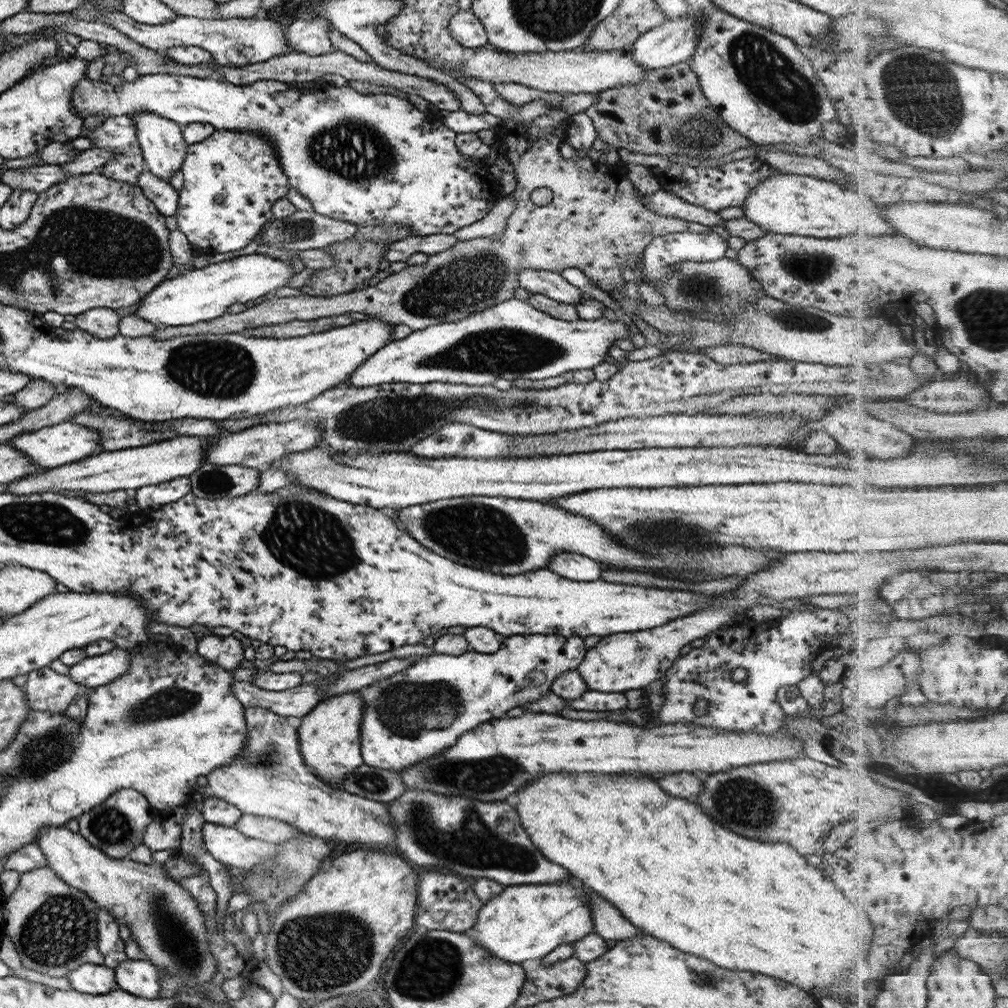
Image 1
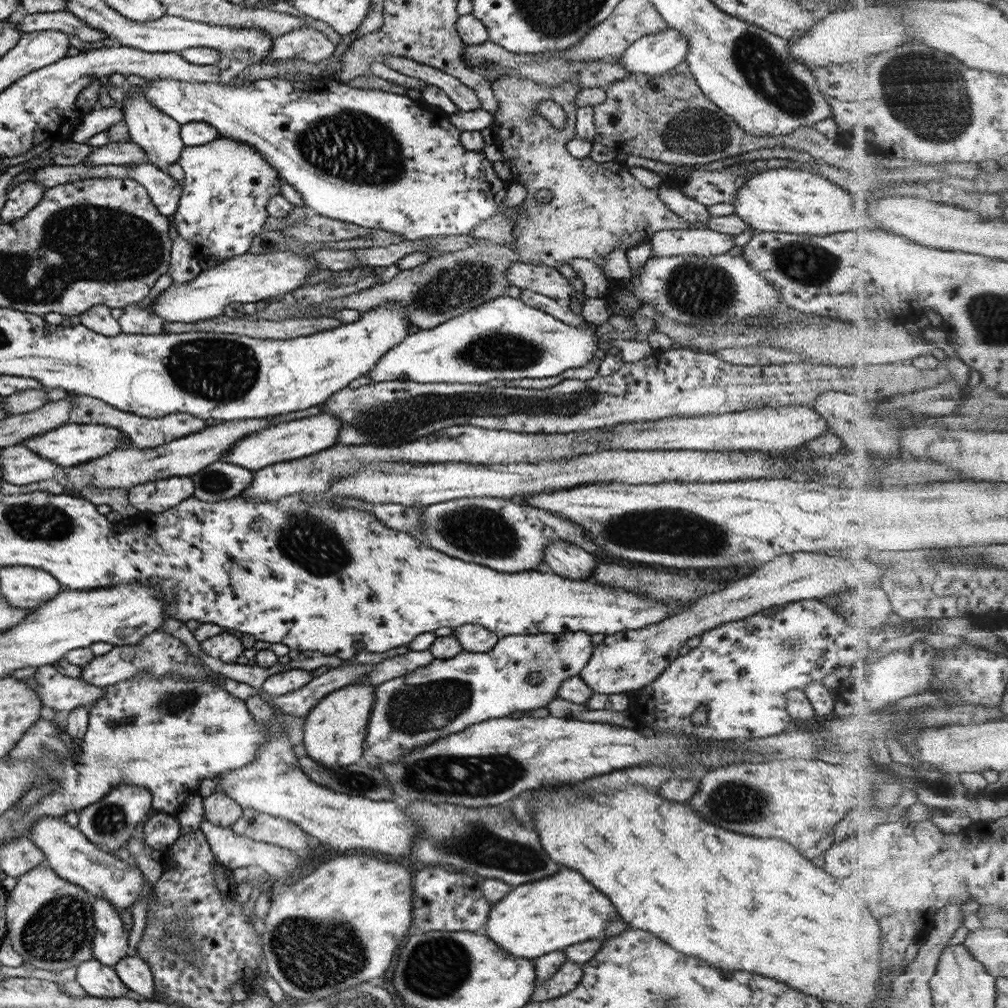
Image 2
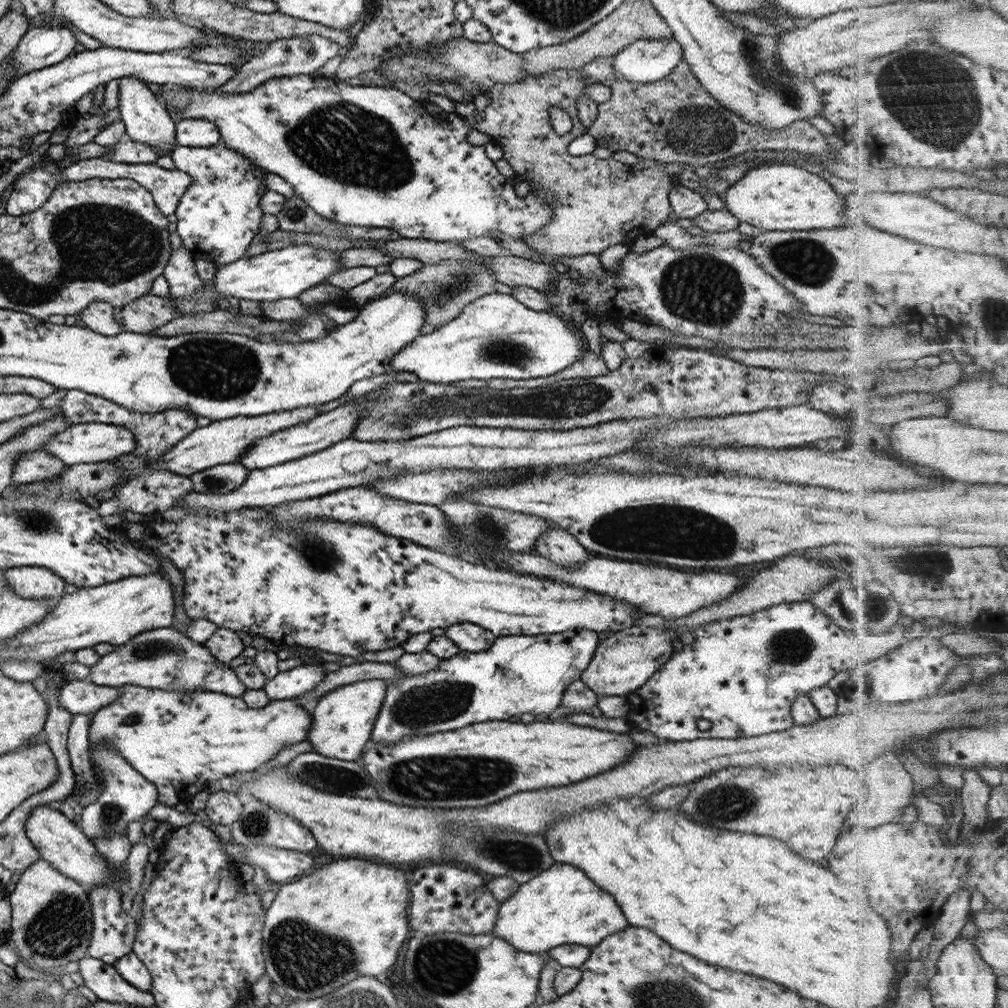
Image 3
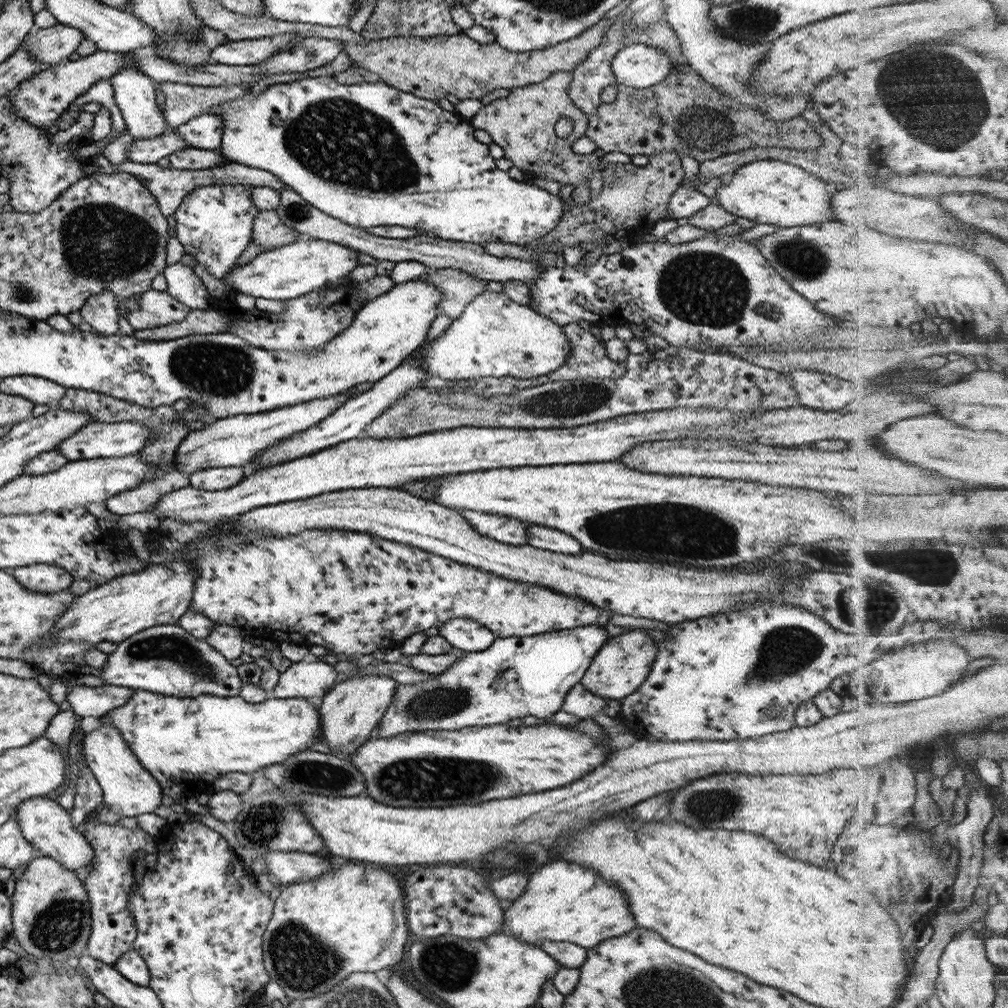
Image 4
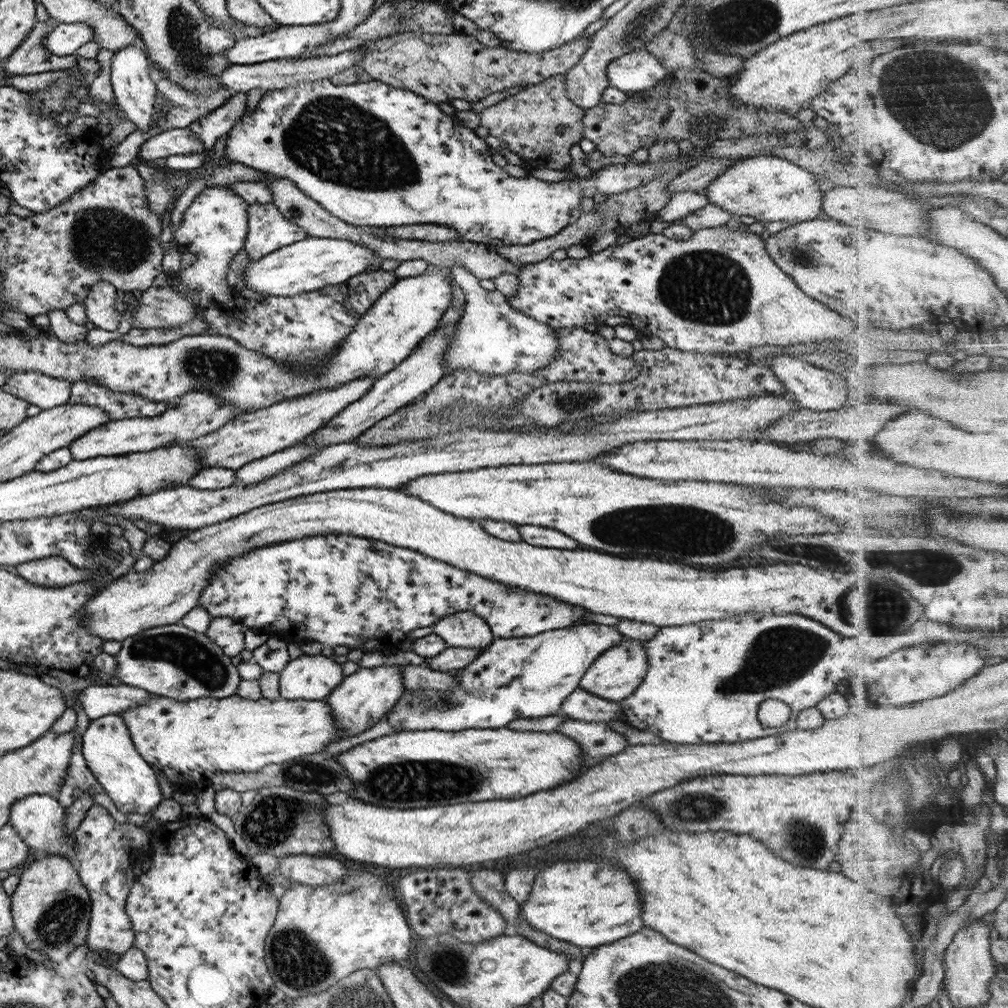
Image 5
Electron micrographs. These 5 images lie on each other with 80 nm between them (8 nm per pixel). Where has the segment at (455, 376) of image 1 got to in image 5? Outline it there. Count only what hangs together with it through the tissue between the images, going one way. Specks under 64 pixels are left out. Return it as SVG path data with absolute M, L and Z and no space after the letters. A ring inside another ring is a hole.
M451 265L448 274L464 294L464 310L461 318L455 322L456 331L452 334L452 340L443 351L444 376L457 369L485 375L530 373L554 361L559 344L553 328L513 310L504 294L480 287L478 278L464 266Z

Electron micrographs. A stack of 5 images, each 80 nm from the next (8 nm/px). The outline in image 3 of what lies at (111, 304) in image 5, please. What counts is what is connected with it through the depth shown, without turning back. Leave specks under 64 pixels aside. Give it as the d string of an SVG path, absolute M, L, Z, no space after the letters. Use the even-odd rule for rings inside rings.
M91 301L77 315L89 330L103 336L112 337L123 330L121 325L113 319L115 312L115 308L108 302Z

